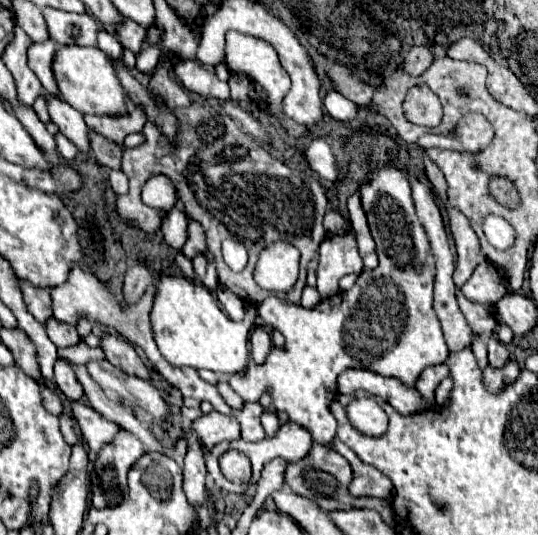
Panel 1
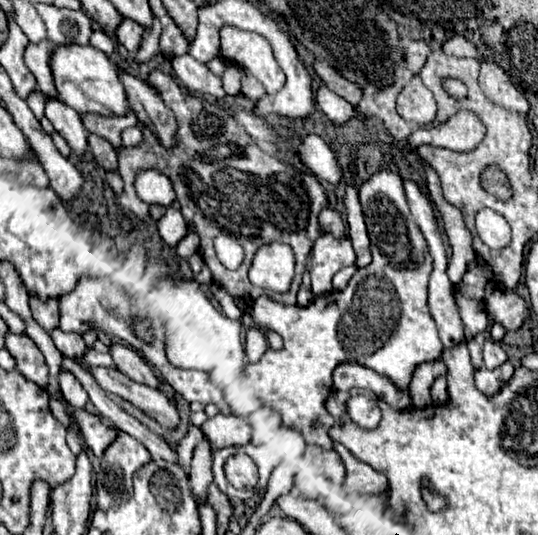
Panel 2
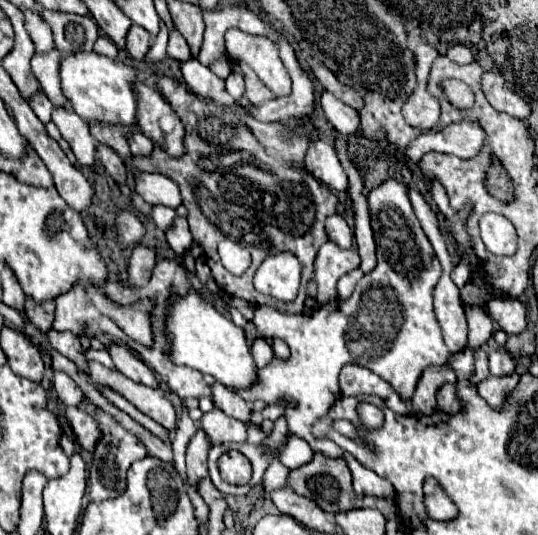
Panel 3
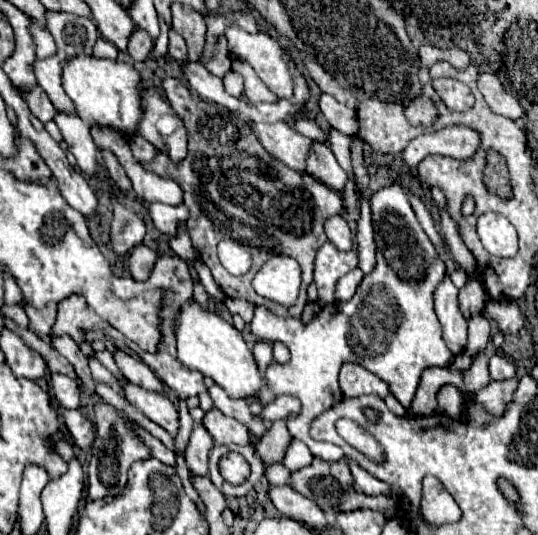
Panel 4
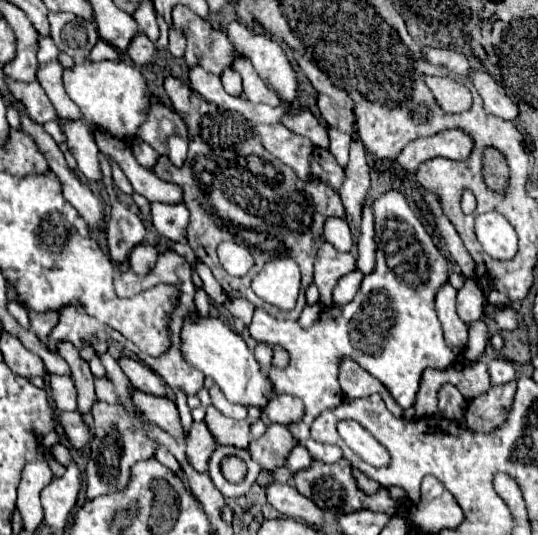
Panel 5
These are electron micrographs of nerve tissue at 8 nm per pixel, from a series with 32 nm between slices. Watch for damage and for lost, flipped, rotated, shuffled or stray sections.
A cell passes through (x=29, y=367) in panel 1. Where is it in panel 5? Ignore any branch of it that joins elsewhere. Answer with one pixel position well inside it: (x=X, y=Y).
(x=20, y=360)

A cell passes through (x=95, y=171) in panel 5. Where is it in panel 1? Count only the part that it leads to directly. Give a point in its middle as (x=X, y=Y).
(x=70, y=122)

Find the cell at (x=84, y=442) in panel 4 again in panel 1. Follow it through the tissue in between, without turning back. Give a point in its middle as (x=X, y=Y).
(x=98, y=431)

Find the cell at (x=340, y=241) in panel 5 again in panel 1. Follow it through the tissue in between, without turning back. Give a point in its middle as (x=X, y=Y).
(x=334, y=224)

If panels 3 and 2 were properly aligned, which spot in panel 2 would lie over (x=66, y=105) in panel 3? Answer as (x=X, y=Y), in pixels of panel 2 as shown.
(x=60, y=101)

